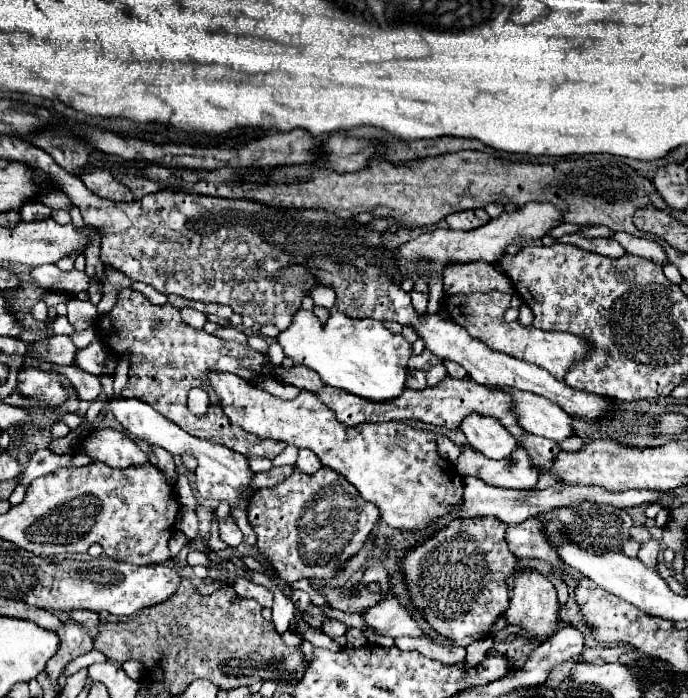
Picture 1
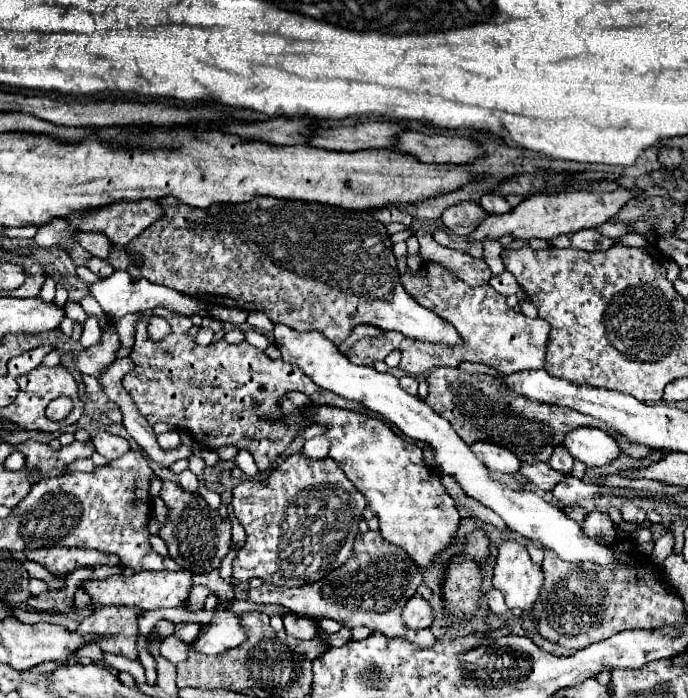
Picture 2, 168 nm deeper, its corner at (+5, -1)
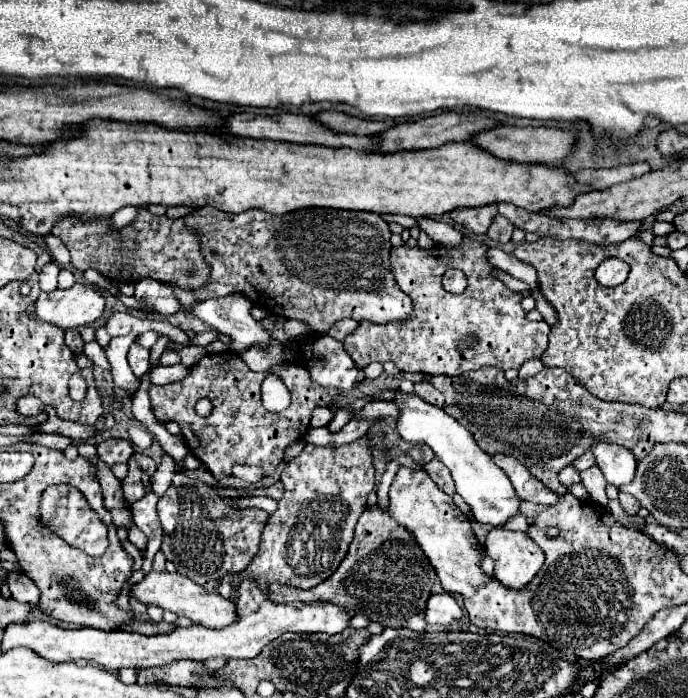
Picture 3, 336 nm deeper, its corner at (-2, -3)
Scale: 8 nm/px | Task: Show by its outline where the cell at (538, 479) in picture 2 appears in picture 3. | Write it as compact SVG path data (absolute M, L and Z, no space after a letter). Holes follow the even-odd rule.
M568 465L568 467L564 467L564 469L558 473L558 479L560 479L560 483L562 483L564 487L570 487L570 485L574 485L574 483L580 483L580 473L578 473L572 465Z

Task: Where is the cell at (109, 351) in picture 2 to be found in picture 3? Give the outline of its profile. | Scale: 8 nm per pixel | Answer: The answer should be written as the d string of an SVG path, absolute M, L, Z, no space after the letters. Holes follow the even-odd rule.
M138 343L130 345L130 349L128 349L128 363L130 363L130 367L132 367L132 371L134 371L136 377L142 377L150 369L148 357L150 357L148 349L140 347Z

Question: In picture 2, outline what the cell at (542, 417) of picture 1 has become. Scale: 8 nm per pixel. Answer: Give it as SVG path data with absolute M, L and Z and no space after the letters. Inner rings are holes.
M581 427L581 429L571 431L565 437L563 445L569 449L569 453L575 459L579 459L589 469L603 467L619 457L619 447L615 439L591 427Z

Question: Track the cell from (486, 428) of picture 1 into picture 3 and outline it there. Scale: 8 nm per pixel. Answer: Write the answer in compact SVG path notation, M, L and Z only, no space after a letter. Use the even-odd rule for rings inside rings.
M502 453L492 455L492 461L508 475L508 479L512 481L516 493L518 493L524 501L542 503L542 505L554 505L554 503L556 503L558 495L552 493L550 489L546 489L546 487L528 471L528 467L524 467L520 461L512 459L510 455L502 455Z

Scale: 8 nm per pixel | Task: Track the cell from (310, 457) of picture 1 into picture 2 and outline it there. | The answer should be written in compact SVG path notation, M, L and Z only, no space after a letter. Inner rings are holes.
M319 435L319 437L313 437L309 439L305 445L303 445L303 451L309 459L321 459L321 457L327 457L329 453L329 439L325 435Z

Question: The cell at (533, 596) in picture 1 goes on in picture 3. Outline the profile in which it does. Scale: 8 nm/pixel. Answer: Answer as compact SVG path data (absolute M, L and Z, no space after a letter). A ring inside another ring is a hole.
M492 529L484 547L494 559L494 577L512 591L522 591L544 565L542 549L526 533Z

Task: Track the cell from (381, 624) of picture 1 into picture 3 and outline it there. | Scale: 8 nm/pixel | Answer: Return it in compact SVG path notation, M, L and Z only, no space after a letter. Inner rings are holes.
M442 593L432 595L426 605L426 623L430 625L450 625L460 619L460 605L454 595Z

